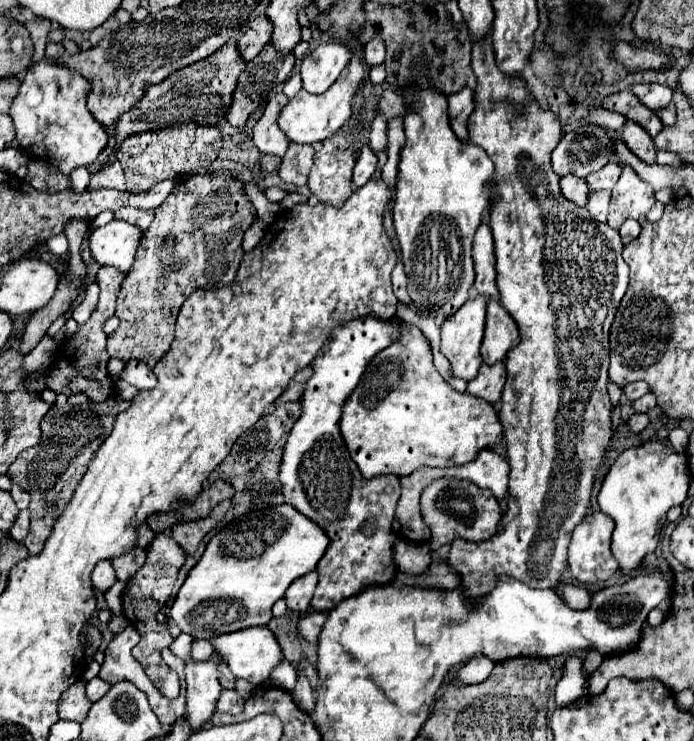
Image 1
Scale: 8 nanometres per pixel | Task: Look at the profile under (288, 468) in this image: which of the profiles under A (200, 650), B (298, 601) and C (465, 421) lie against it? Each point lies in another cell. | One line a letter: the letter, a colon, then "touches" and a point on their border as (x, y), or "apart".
A: apart
B: touches (314, 590)
C: touches (344, 404)

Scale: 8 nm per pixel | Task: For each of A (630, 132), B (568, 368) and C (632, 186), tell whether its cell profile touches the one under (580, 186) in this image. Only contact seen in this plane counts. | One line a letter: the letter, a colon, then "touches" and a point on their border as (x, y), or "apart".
A: apart
B: touches (566, 198)
C: apart

